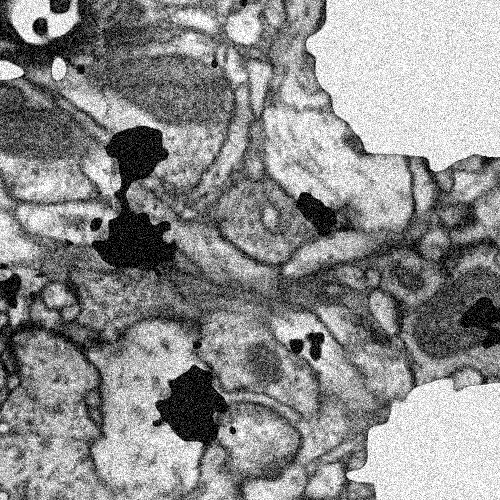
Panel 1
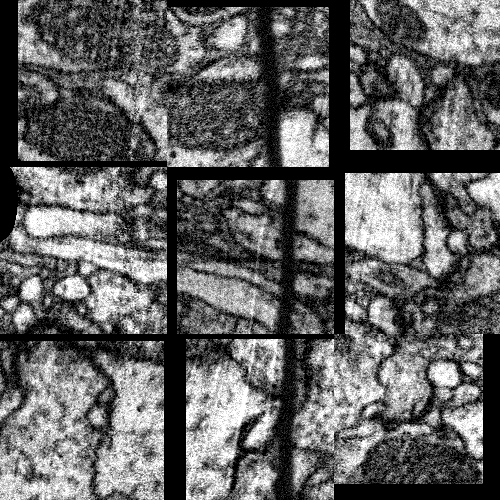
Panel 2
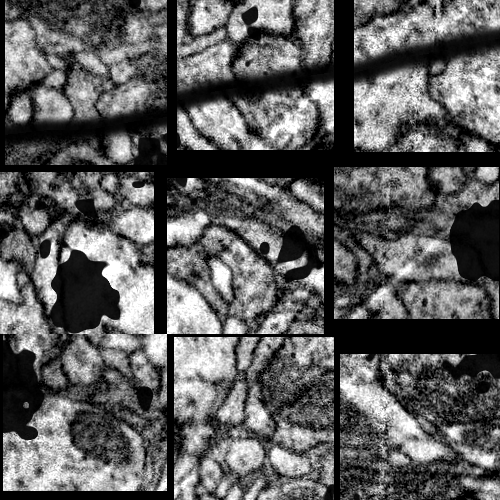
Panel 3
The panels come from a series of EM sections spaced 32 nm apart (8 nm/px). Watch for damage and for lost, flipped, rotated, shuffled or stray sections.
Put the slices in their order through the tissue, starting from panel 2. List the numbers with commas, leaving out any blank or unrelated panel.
2, 3, 1

